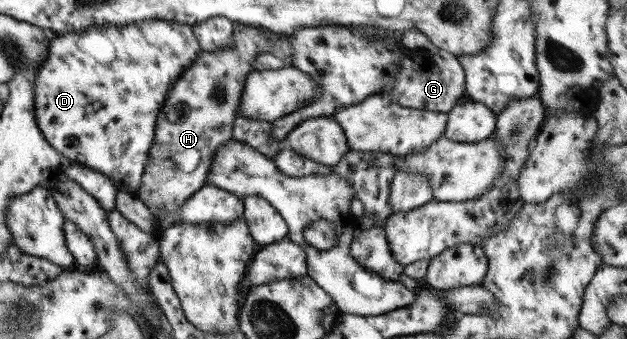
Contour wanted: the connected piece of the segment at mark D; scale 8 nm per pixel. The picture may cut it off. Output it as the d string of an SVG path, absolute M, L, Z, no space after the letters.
M159 19L137 21L127 25L99 25L89 27L79 32L68 32L57 35L48 47L48 56L43 61L41 68L37 71L35 92L35 111L37 125L47 142L59 151L63 156L70 158L75 163L87 166L97 172L107 175L109 179L117 186L118 191L123 193L136 194L141 185L141 178L147 163L149 162L149 151L153 140L155 140L155 128L157 120L162 110L165 100L167 100L168 91L171 91L173 84L187 71L198 58L201 52L197 37L193 33L193 27L187 23L178 23L175 21L166 21Z

